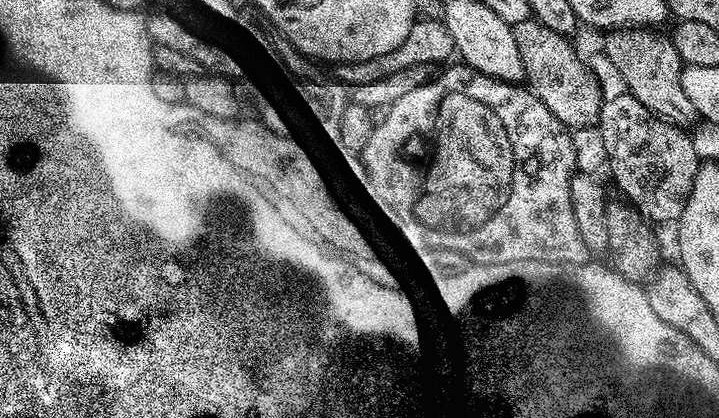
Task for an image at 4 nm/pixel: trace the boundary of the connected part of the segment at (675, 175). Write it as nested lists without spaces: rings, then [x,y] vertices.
[[[624,95],[618,98],[605,100],[600,111],[600,123],[598,125],[602,141],[605,142],[605,154],[607,156],[606,168],[612,171],[616,179],[615,186],[621,193],[632,192],[641,197],[641,203],[648,206],[640,212],[649,221],[672,220],[679,221],[682,210],[688,201],[688,195],[692,192],[694,178],[698,174],[702,163],[700,156],[694,150],[692,136],[681,125],[671,124],[660,116],[655,116],[638,98]]]

